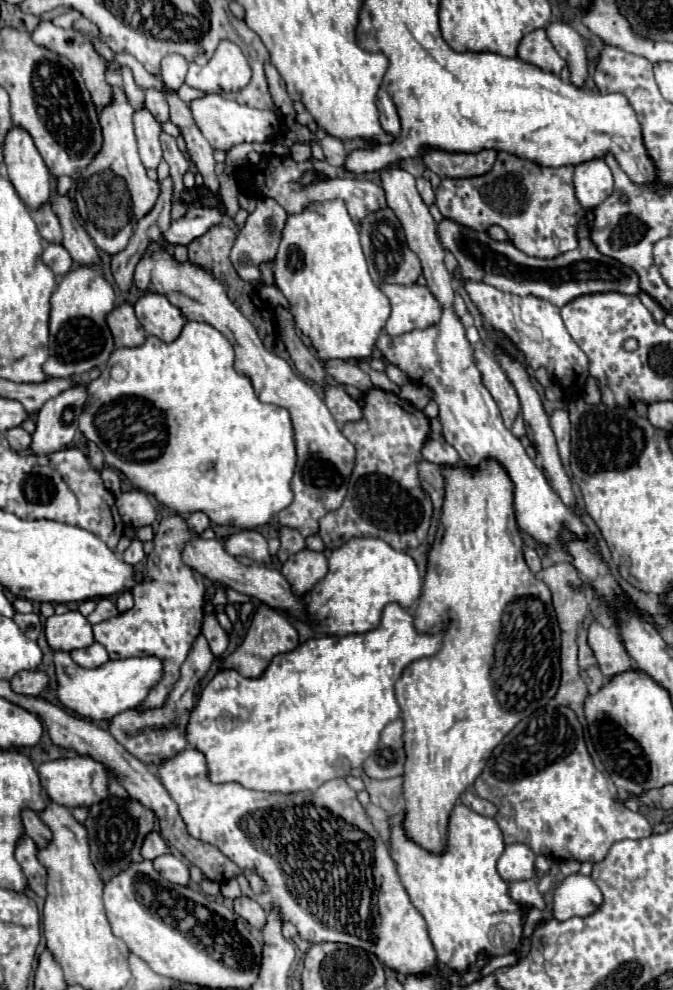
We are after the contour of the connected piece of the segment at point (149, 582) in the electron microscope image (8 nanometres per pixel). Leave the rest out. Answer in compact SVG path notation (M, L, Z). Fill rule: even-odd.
M170 515L162 519L154 535L154 551L148 555L146 577L130 591L134 595L134 607L92 627L94 641L106 647L110 659L156 655L164 661L164 677L150 691L140 709L164 705L168 691L180 677L180 665L188 657L194 639L200 635L206 593L204 577L182 561L182 547L196 537L214 537L214 531L208 529L200 535L194 535L192 531L188 531L188 525L180 515Z

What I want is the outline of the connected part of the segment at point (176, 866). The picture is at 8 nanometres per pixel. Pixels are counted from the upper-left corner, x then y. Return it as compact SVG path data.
M168 853L168 855L160 855L154 859L154 867L156 871L168 879L170 883L176 885L188 885L190 875L188 875L188 865L184 861L180 861L176 855Z

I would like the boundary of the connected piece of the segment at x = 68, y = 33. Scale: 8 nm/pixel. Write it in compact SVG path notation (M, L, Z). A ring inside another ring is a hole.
M42 21L42 23L34 29L34 33L32 33L32 41L38 43L38 45L42 45L42 47L46 47L46 49L50 49L50 51L54 51L54 53L58 53L58 55L68 57L68 59L74 63L74 67L82 73L82 77L84 77L84 81L86 81L86 87L88 87L88 91L92 93L92 101L94 101L96 107L104 107L104 105L108 105L108 103L112 101L112 89L110 89L110 85L106 83L106 79L104 79L106 61L96 53L96 49L92 47L90 39L88 39L84 33L74 31L74 29L56 27L52 21Z

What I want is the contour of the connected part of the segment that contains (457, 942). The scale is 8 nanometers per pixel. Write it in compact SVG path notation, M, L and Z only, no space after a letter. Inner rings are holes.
M456 803L448 821L446 847L442 853L432 853L406 835L402 821L404 813L388 819L390 857L396 861L400 881L412 905L426 921L438 961L462 973L476 961L480 951L492 951L492 955L514 951L522 939L528 909L508 897L508 885L496 871L496 861L504 851L498 823Z

